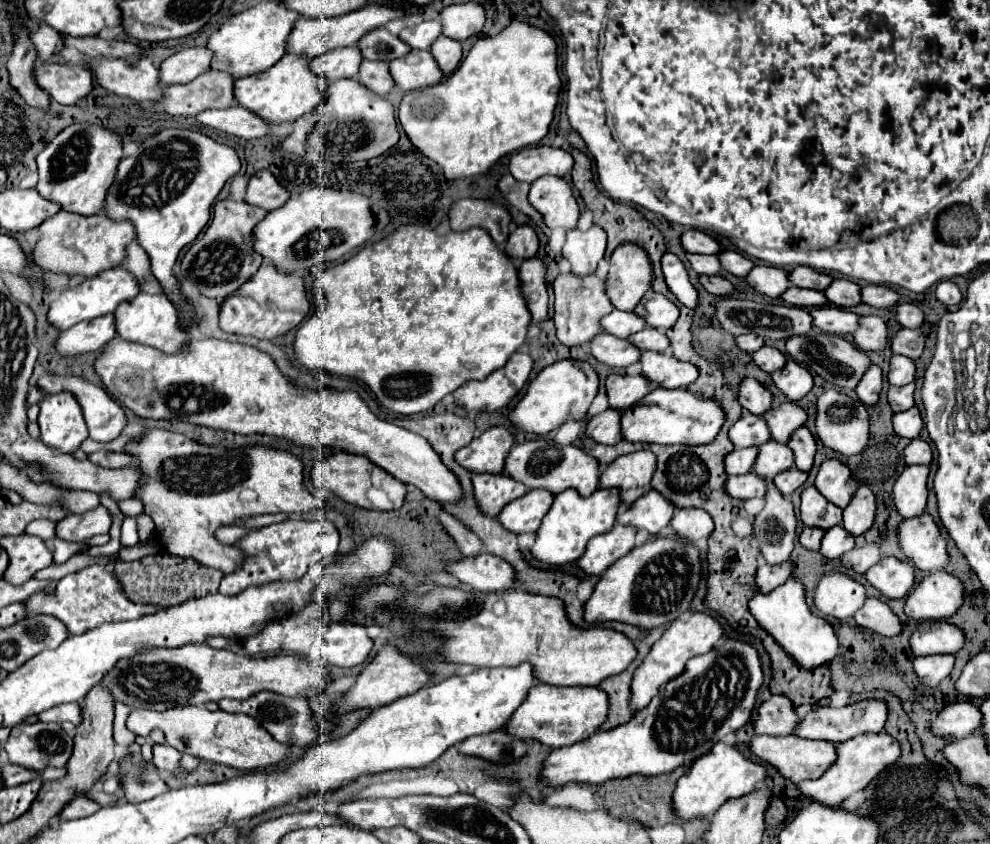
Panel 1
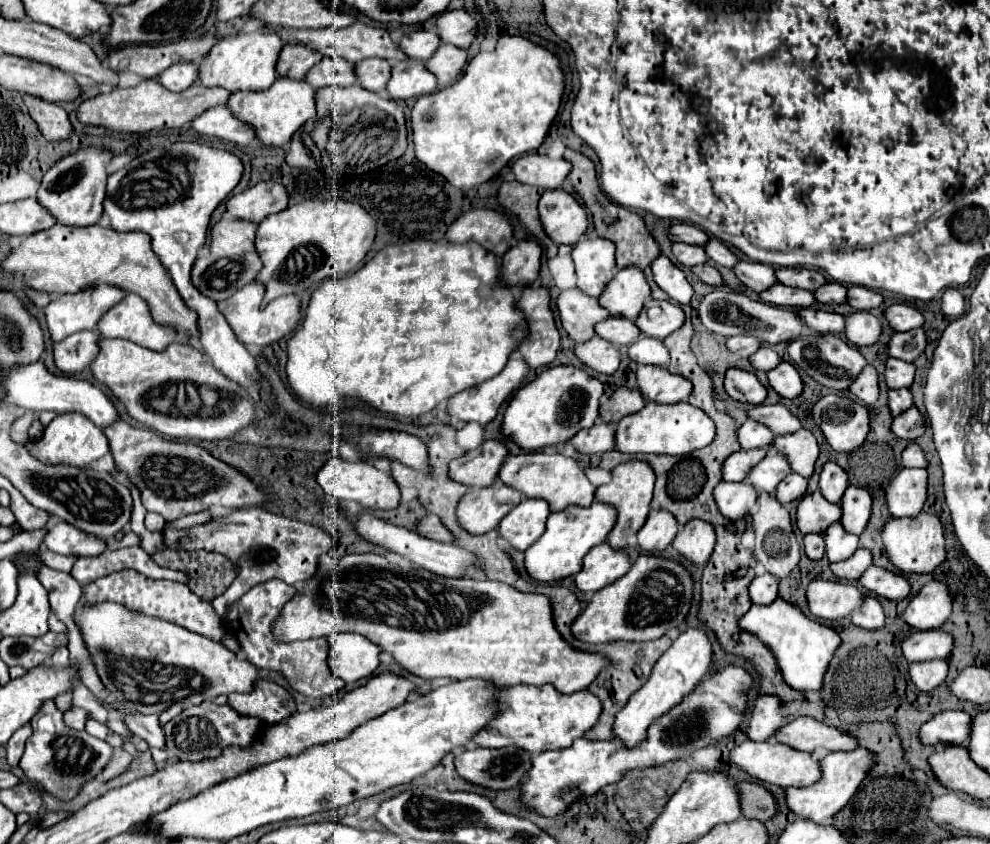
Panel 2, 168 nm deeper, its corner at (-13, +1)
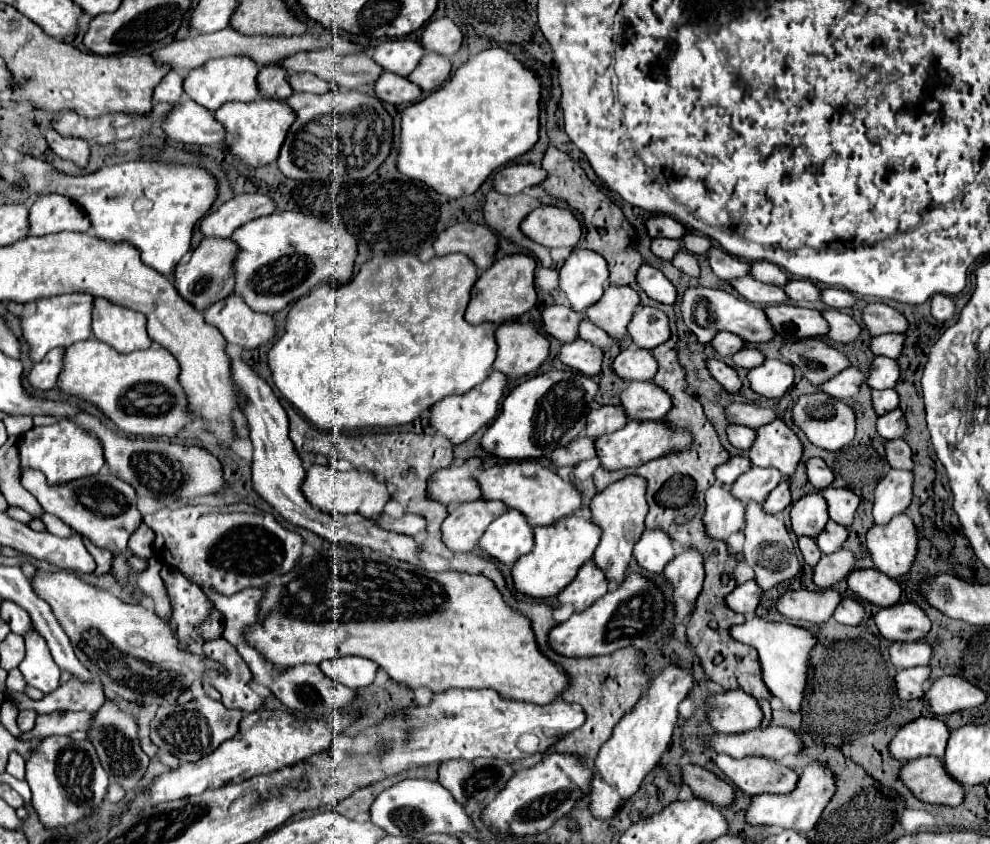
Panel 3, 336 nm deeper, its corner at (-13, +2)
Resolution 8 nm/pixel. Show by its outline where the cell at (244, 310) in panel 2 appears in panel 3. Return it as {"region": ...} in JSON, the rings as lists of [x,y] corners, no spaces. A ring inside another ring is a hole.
{"region":[[[235,293],[213,303],[205,311],[205,319],[221,331],[227,343],[239,345],[241,349],[257,349],[271,341],[279,329],[271,313],[249,309]]]}

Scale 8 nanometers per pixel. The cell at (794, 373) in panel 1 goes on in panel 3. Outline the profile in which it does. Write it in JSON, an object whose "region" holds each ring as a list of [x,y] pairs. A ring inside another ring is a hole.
{"region":[[[767,359],[749,371],[751,389],[767,399],[779,399],[793,383],[793,367],[779,359]]]}

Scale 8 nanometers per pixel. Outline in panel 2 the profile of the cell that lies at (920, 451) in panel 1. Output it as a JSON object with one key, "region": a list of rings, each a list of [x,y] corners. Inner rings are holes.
{"region":[[[913,442],[903,450],[901,462],[903,462],[905,468],[925,468],[927,466],[927,460],[925,460],[923,450],[917,444],[913,444]]]}

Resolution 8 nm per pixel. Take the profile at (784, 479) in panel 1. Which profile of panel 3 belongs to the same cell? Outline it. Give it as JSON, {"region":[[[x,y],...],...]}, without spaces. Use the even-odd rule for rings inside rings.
{"region":[[[783,479],[771,493],[769,497],[765,499],[763,507],[767,513],[779,513],[783,511],[785,507],[791,505],[791,489],[789,489],[789,483]]]}

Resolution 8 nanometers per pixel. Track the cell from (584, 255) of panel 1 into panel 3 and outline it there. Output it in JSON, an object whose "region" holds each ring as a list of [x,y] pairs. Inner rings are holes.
{"region":[[[573,249],[559,271],[559,289],[567,293],[569,307],[585,311],[609,285],[609,263],[591,249]]]}

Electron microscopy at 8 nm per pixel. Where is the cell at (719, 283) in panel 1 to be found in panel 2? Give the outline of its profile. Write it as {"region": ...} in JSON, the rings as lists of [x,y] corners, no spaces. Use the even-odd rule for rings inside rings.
{"region":[[[703,264],[703,266],[693,266],[693,268],[691,268],[691,272],[693,272],[699,280],[703,280],[705,284],[711,284],[711,286],[721,286],[721,284],[723,284],[721,274],[719,274],[713,266],[709,266],[709,264]]]}

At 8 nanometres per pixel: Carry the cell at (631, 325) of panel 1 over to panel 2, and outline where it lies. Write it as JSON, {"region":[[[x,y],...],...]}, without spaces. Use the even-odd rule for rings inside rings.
{"region":[[[607,318],[595,324],[595,334],[615,346],[629,346],[641,336],[641,332],[627,318]]]}

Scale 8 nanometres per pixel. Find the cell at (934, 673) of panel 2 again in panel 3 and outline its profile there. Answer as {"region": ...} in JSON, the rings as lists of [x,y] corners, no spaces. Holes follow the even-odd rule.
{"region":[[[909,667],[895,675],[897,693],[901,699],[921,699],[925,693],[925,683],[929,679],[929,667]]]}

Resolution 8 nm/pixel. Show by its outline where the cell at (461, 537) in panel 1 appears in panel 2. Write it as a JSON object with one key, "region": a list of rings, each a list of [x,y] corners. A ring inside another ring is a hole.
{"region":[[[427,514],[423,520],[417,522],[417,526],[413,528],[417,534],[437,540],[437,542],[451,542],[453,536],[449,534],[449,530],[445,530],[445,526],[441,526],[441,520],[435,514]]]}

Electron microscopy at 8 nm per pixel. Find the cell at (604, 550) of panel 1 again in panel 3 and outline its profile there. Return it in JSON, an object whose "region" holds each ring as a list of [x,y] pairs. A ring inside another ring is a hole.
{"region":[[[587,561],[581,565],[581,573],[577,573],[577,577],[569,583],[569,589],[559,593],[559,601],[573,603],[575,611],[583,611],[607,593],[607,585],[609,581],[605,581],[605,573],[601,573],[593,561]]]}

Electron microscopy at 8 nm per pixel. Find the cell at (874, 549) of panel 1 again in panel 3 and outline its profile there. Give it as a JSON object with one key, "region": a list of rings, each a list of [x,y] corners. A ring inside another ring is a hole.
{"region":[[[839,549],[831,555],[823,555],[821,561],[813,569],[815,571],[815,575],[813,575],[815,585],[821,589],[833,587],[835,583],[845,579],[853,571],[855,561],[857,561],[857,555],[851,553],[849,549]]]}

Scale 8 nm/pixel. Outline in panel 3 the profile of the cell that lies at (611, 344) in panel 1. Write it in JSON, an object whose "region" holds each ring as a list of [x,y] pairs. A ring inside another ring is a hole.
{"region":[[[577,339],[573,343],[565,343],[559,351],[559,359],[567,367],[571,367],[583,375],[589,375],[589,377],[601,373],[603,355],[605,355],[605,351],[601,351],[595,345],[589,345],[587,341],[581,341],[581,339]]]}

